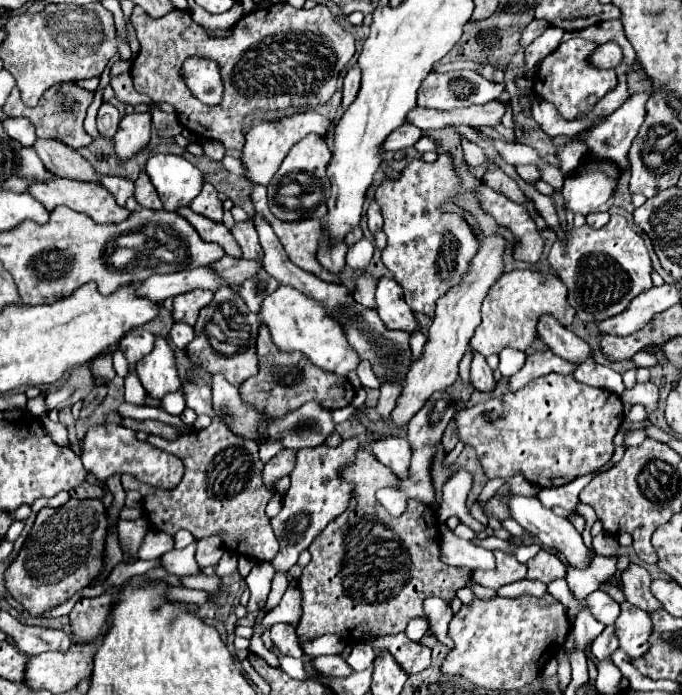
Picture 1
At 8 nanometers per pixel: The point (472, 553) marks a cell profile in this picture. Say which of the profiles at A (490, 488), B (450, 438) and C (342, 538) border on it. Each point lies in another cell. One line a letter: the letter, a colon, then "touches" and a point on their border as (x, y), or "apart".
A: apart
B: apart
C: touches (441, 557)

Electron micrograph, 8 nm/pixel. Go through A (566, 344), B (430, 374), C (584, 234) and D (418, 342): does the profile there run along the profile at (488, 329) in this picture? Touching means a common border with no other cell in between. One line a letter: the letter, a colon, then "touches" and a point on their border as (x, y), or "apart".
A: touches (551, 316)
B: touches (480, 308)
C: touches (567, 293)
D: apart

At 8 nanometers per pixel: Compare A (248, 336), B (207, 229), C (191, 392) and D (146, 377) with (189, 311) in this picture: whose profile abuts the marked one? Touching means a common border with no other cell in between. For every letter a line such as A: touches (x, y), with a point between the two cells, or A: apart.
A: touches (202, 308)
B: apart
C: apart
D: apart

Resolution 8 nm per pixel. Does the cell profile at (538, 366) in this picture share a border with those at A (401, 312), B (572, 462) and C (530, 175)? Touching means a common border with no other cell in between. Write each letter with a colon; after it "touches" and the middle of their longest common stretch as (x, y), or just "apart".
A: apart
B: touches (543, 375)
C: apart

